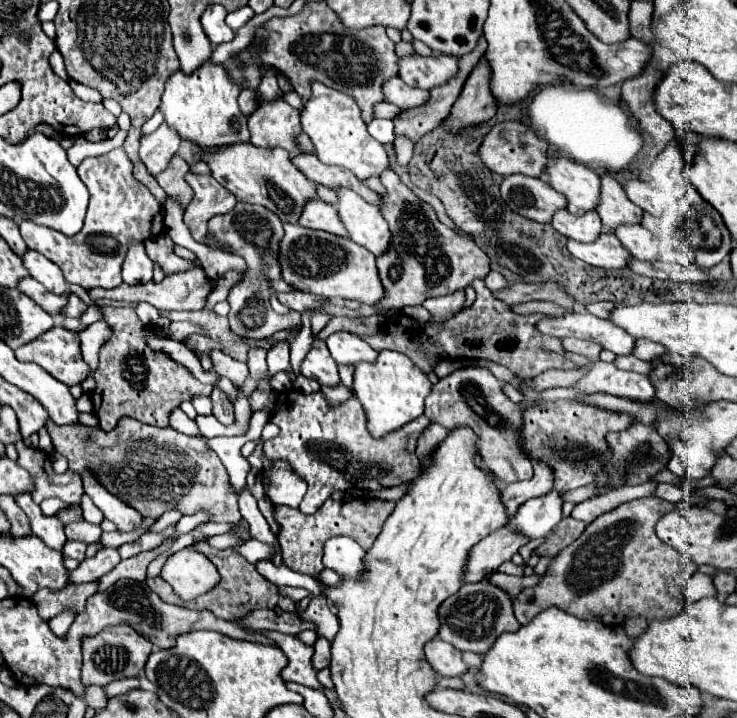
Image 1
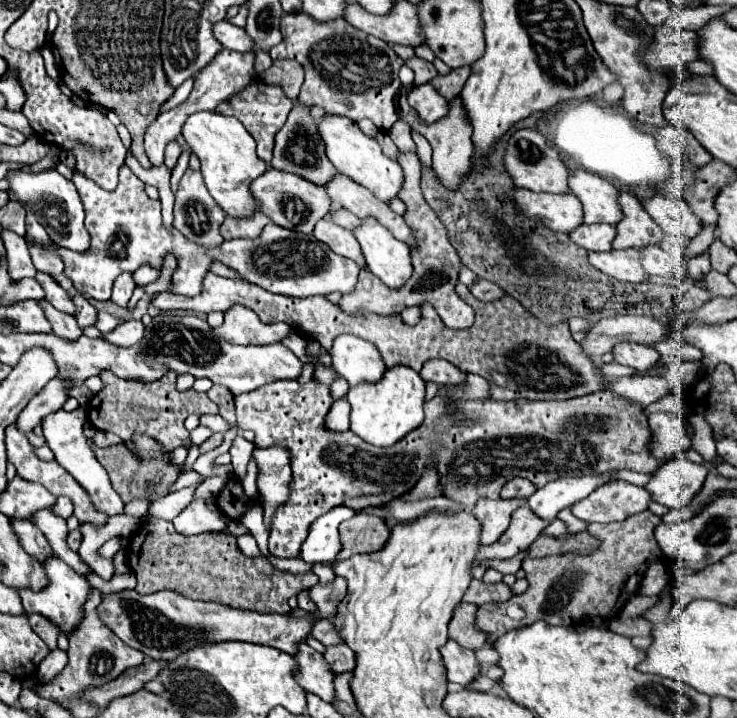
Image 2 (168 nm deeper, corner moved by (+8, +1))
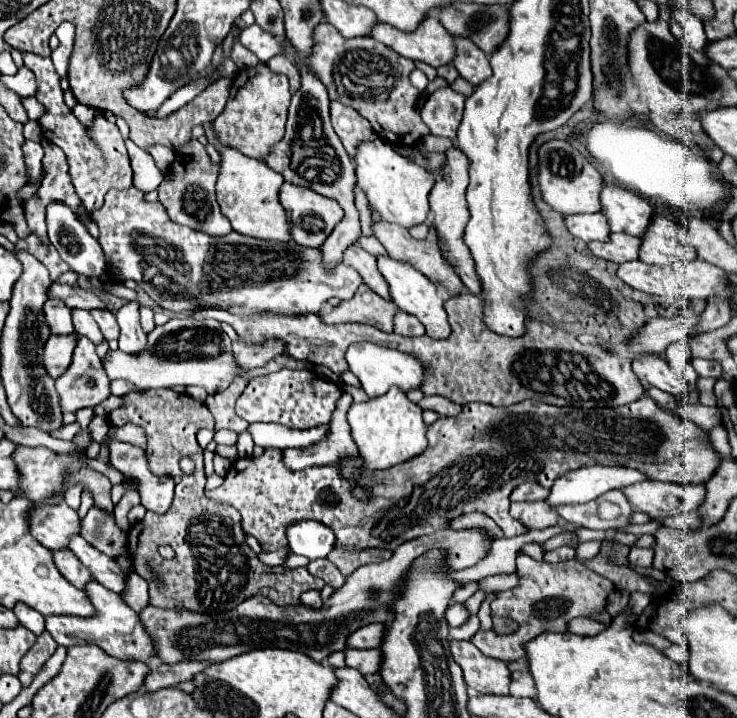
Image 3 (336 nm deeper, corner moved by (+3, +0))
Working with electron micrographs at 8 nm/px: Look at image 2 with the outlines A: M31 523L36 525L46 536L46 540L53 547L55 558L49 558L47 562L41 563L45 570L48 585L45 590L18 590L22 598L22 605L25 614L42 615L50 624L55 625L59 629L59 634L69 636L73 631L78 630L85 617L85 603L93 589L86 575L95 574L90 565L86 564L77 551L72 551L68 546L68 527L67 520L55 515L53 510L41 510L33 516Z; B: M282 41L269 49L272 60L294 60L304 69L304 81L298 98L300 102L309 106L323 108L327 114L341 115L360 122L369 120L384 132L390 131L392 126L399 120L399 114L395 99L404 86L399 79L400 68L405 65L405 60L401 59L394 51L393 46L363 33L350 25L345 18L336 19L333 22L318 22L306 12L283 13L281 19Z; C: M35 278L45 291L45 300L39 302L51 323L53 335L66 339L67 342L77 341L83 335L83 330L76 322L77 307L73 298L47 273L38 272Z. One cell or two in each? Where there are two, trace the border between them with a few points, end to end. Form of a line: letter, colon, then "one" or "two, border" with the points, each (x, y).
A: two, border (55, 556), (70, 566), (84, 576)
B: one
C: two, border (45, 299), (58, 310), (74, 316)

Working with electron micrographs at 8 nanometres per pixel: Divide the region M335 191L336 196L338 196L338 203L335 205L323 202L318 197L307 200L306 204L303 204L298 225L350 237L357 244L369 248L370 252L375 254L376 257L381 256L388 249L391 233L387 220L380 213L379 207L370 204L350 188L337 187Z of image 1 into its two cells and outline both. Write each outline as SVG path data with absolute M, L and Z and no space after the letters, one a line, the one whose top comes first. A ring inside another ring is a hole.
M337 187L335 191L338 196L335 207L349 237L369 248L376 257L381 256L388 249L391 233L379 207L370 204L350 188Z
M318 197L307 200L306 204L303 204L298 225L349 237L335 205L323 202Z

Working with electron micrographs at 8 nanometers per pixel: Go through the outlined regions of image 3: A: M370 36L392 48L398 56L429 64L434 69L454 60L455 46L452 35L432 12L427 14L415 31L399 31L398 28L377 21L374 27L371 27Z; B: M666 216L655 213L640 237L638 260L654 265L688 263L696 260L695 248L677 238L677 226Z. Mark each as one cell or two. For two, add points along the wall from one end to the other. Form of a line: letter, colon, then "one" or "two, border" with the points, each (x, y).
A: one
B: one

